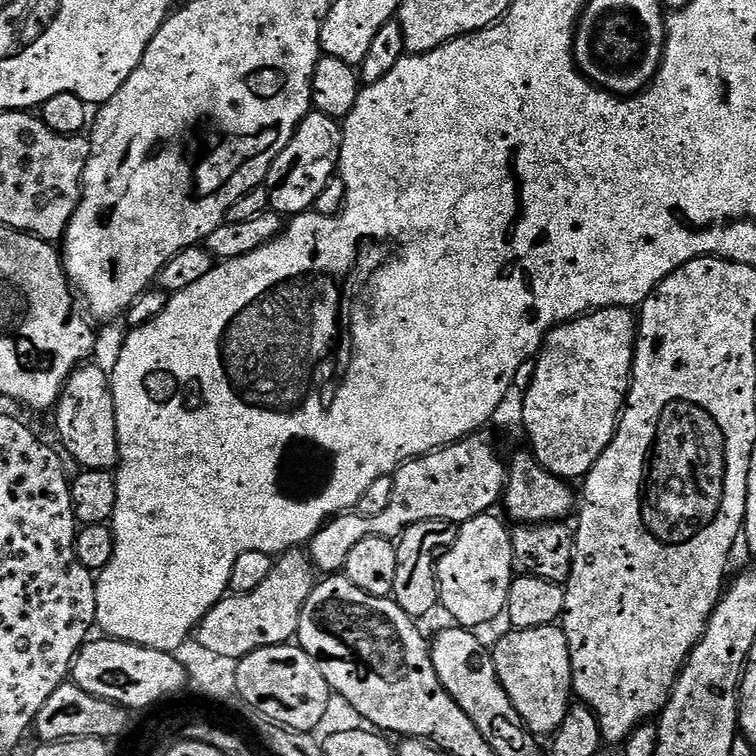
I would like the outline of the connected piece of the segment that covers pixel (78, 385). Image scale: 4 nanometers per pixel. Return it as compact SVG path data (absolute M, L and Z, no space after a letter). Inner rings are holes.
M92 362L77 367L72 377L64 384L60 400L54 409L56 432L60 435L59 447L66 453L67 459L80 464L81 469L93 468L103 472L115 469L120 462L118 450L118 430L116 429L116 411L112 382L107 371L95 368Z

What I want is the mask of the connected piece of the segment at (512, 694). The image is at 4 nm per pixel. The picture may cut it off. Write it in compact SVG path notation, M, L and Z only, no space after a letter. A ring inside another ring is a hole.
M547 624L508 630L496 648L494 644L491 654L498 678L529 732L540 738L551 737L562 726L562 718L566 718L574 700L572 663L563 627Z

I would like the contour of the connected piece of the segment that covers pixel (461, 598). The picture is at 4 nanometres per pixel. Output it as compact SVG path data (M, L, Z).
M496 514L475 516L459 525L454 546L436 567L439 603L459 627L469 630L480 630L483 624L505 615L513 579L512 534Z

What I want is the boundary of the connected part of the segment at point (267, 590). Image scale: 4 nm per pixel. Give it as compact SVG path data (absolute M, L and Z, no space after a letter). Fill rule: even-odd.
M288 549L273 563L269 577L257 590L248 595L225 596L213 606L200 620L195 640L206 650L236 661L254 650L289 643L297 632L302 606L315 588L314 574L314 566L303 549Z

